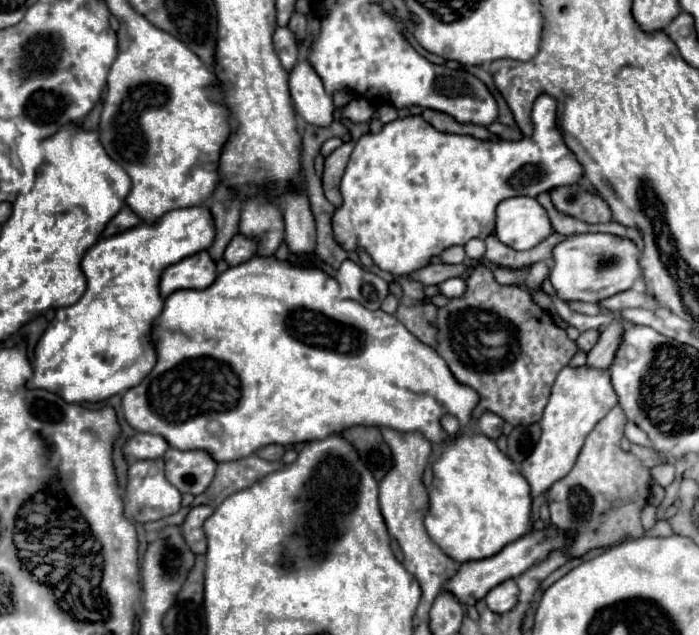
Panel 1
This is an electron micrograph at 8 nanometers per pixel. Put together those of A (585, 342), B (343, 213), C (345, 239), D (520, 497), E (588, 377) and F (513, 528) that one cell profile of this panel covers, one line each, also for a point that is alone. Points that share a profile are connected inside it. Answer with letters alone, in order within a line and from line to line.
A
B C
D F
E

